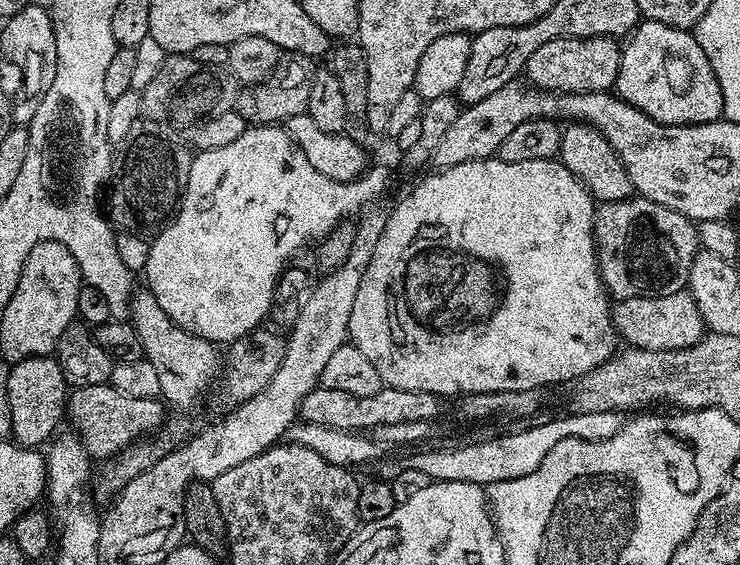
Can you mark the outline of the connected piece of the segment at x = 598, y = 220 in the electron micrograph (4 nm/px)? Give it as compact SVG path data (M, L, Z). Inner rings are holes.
M633 194L627 200L605 200L597 207L592 237L596 240L596 261L600 277L609 297L617 301L639 296L661 296L687 289L690 266L701 251L697 225L678 210L670 210L658 202Z

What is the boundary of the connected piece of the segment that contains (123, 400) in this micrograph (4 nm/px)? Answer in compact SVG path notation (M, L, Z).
M106 383L72 388L66 405L66 416L69 421L72 419L77 432L75 435L87 448L93 461L103 462L135 444L145 434L155 433L164 420L163 407L165 405L159 399L126 398L126 394L118 394L111 383Z

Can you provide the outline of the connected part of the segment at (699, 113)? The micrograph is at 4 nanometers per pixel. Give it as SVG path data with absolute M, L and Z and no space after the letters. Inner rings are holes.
M641 19L620 54L615 95L663 124L709 124L724 114L722 90L691 31ZM628 43L628 44L627 44Z

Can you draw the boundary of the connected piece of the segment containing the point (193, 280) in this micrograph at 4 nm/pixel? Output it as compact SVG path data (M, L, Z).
M248 126L245 127L242 138L234 138L226 146L217 148L206 148L197 151L192 157L190 174L184 187L184 199L180 201L171 220L155 233L151 241L152 249L150 258L146 262L142 276L148 279L147 291L158 298L158 306L170 314L170 318L178 326L182 326L187 332L198 334L202 338L212 341L217 346L231 345L234 340L241 340L249 332L256 331L269 319L269 312L272 308L274 290L282 272L285 271L287 261L299 248L304 248L308 243L325 240L326 237L340 224L345 223L349 218L356 218L361 215L369 206L375 205L376 200L388 188L388 172L384 168L369 167L359 179L352 181L335 181L328 178L319 170L310 166L309 159L304 155L303 150L291 139L283 127L280 126Z

